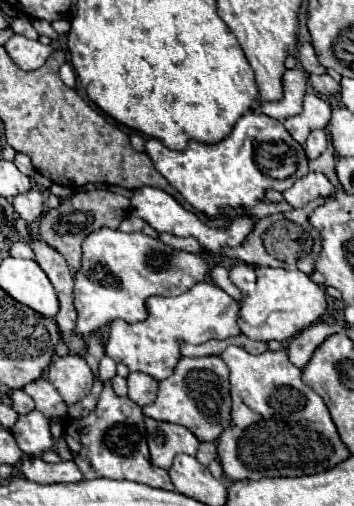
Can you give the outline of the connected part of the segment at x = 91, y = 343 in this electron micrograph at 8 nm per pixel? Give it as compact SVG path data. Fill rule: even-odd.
M98 332L90 334L90 336L88 336L88 342L86 342L84 358L86 358L86 362L94 368L94 374L96 374L96 370L98 370L98 362L100 362L100 358L102 358L104 354L106 354L106 350L104 350L104 344L102 344L100 334L98 334Z

